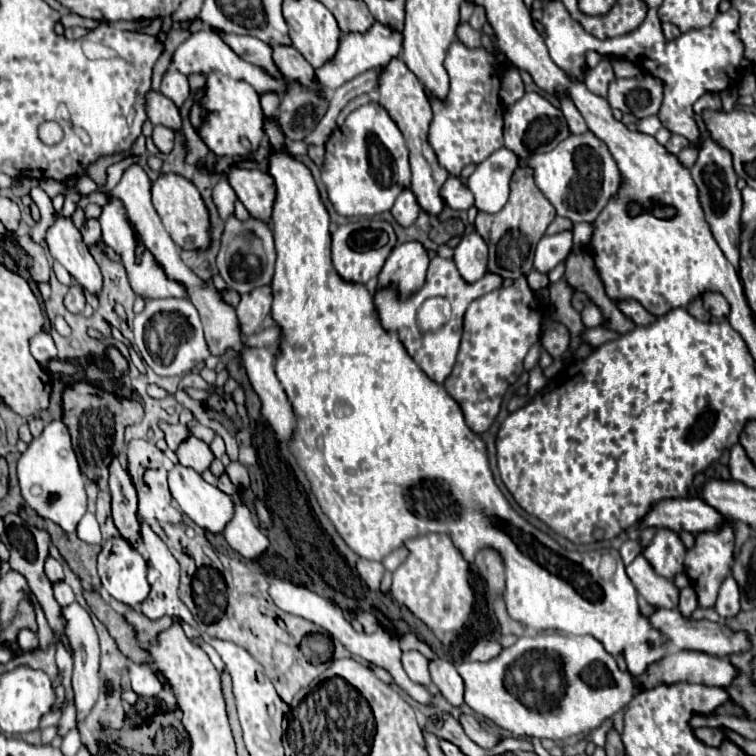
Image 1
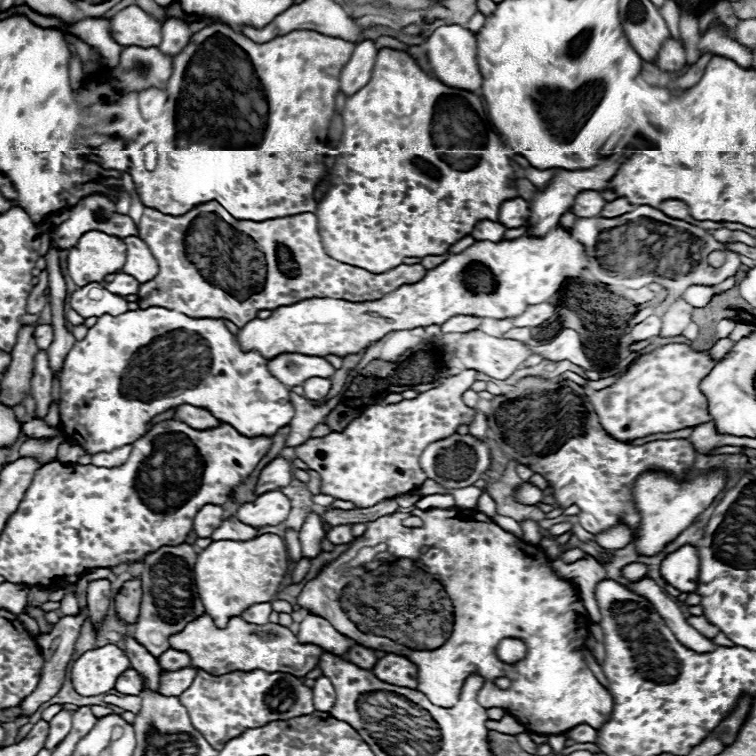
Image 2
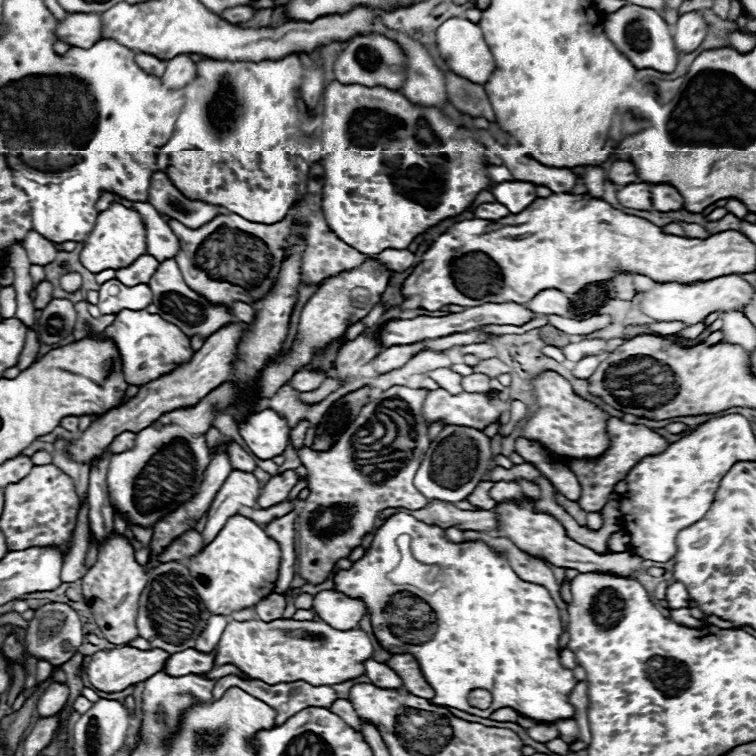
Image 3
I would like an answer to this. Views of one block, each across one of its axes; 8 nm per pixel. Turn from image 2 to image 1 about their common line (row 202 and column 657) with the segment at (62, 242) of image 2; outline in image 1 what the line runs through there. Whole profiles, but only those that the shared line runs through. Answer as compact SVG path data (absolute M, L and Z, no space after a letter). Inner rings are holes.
M638 74L634 78L616 78L608 90L608 104L634 114L638 120L658 114L664 98L662 80L652 74Z

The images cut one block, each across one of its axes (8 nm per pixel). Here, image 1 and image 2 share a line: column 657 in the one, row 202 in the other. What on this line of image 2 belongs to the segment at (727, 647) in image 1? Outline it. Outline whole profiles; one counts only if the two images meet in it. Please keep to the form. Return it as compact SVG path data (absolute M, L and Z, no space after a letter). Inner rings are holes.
M616 198L614 202L608 202L608 204L602 208L600 216L602 216L602 218L618 218L618 216L628 214L628 212L632 212L632 210L634 210L634 206L632 206L628 200Z

